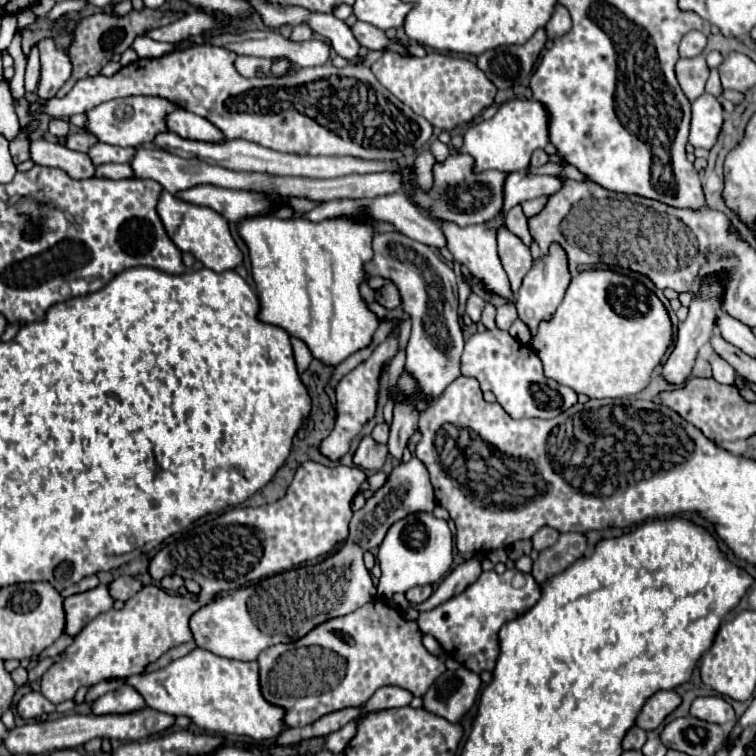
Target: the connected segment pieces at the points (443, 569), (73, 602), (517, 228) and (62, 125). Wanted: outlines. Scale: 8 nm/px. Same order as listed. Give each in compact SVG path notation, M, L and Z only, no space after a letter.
M413 513L411 517L397 521L379 545L377 561L381 567L381 577L377 595L381 599L391 599L391 595L405 593L415 585L437 583L452 567L453 546L453 535L443 519L435 519L429 513Z
M97 585L95 589L89 589L85 593L65 597L65 633L71 637L77 635L91 619L95 619L99 613L105 613L111 607L113 599L107 593L107 585Z
M520 204L514 206L506 215L506 227L515 233L528 247L531 246L532 236L528 229L527 219Z
M51 119L49 123L49 133L55 137L63 137L69 133L69 121L65 119Z

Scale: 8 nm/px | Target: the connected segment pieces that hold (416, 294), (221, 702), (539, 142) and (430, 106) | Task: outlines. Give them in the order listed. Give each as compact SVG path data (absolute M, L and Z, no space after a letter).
M389 231L373 237L373 259L363 265L363 271L365 279L379 275L397 285L401 305L411 319L405 369L417 379L423 395L439 397L443 389L461 375L459 357L463 353L463 335L457 317L459 297L453 269L431 247L411 241L397 231Z
M197 647L159 671L129 677L127 683L145 697L151 709L175 717L185 715L205 731L245 735L253 741L271 741L283 731L281 709L267 705L259 693L257 661L225 659Z
M511 99L503 103L491 119L471 125L463 141L463 147L457 151L469 153L475 159L475 171L523 171L529 165L531 153L549 143L549 113L541 101Z
M385 51L383 57L373 63L371 71L379 79L379 83L399 101L425 117L433 127L445 131L469 123L485 107L493 105L493 97L497 93L497 87L487 81L483 73L479 73L479 67L475 63L443 53L427 53L425 57L415 57L399 55L397 51Z

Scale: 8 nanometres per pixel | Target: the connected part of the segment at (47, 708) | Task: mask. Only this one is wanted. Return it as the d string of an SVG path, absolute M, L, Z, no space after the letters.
M37 691L23 695L21 701L17 703L17 715L23 719L33 719L33 717L39 717L43 713L53 713L53 711L55 711L55 705L51 705L51 701L47 701Z

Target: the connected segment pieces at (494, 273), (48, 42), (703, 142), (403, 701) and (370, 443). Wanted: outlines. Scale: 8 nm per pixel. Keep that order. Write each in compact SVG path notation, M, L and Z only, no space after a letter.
M499 213L493 221L481 223L481 225L469 225L469 227L459 227L459 225L441 225L445 237L447 237L447 249L453 253L455 261L459 261L461 265L467 265L469 273L479 279L485 287L485 291L495 293L507 301L515 303L515 293L511 291L507 273L501 267L499 255L497 255L497 241L495 241L495 233L497 229L503 227L503 213Z
M43 39L37 43L41 53L41 79L37 87L37 97L47 101L55 97L61 85L71 75L71 61L67 61L65 51L57 51L53 39Z
M703 93L699 99L691 103L691 133L689 143L693 147L711 149L717 143L723 125L723 107L717 97Z
M385 685L385 687L379 687L375 695L367 701L367 705L363 707L363 713L377 711L377 709L389 709L389 707L405 707L411 703L411 699L413 695L409 691L395 687L395 685Z
M365 435L353 455L353 463L361 469L373 469L379 471L387 457L387 445L377 443L371 435Z

